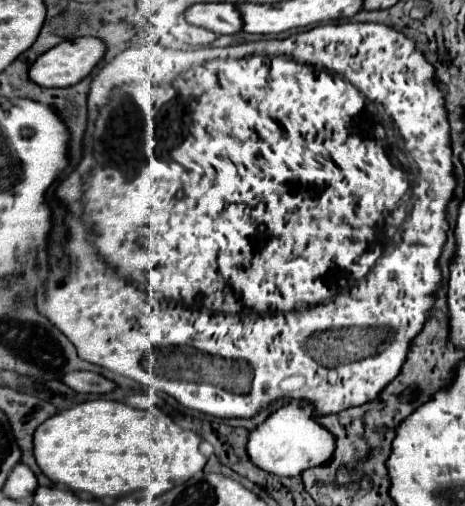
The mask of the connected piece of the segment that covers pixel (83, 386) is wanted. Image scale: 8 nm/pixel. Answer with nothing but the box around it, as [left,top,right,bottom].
[62,371,116,393]

